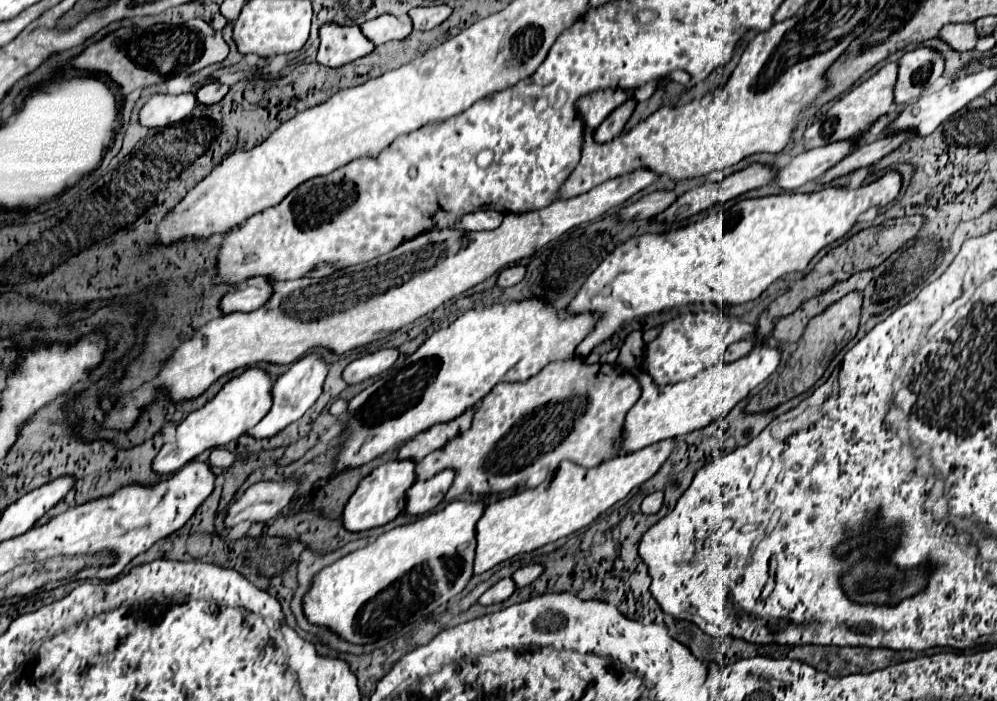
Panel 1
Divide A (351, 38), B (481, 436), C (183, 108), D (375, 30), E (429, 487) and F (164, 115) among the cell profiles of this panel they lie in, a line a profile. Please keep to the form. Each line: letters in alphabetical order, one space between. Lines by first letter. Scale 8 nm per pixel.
A
B
C F
D
E

